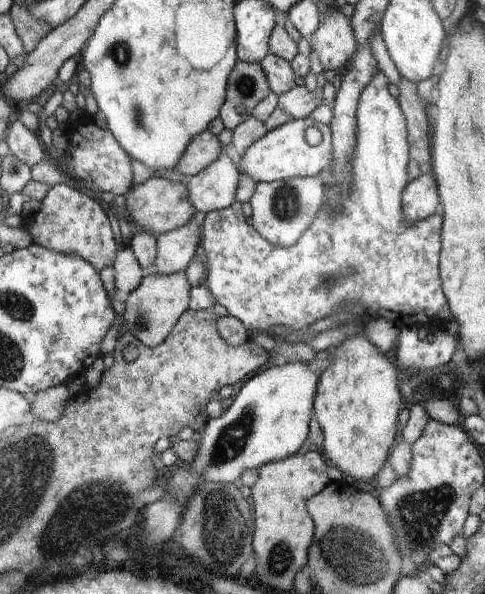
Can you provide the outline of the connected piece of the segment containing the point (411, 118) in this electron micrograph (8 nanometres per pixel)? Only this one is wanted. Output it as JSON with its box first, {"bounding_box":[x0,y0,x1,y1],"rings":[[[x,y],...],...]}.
{"bounding_box":[396,76,429,145],"rings":[[[401,76],[396,88],[399,92],[396,100],[406,119],[408,142],[412,145],[416,139],[429,133],[428,117],[426,116],[428,107],[417,93],[416,84],[407,78]]]}

